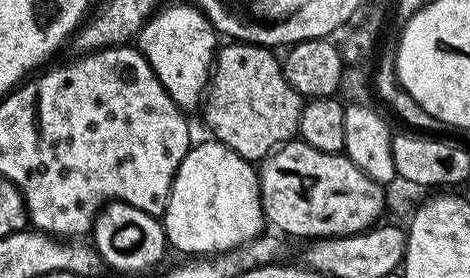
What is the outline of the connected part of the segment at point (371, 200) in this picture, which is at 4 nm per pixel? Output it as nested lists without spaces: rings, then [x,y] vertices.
[[[301,139],[286,142],[274,150],[261,162],[258,169],[258,182],[262,192],[262,212],[265,220],[275,225],[273,228],[287,238],[306,237],[343,237],[353,233],[363,233],[379,224],[378,217],[387,208],[387,190],[378,182],[368,179],[356,163],[352,163],[342,153],[325,153],[316,151],[316,147],[308,147]]]

